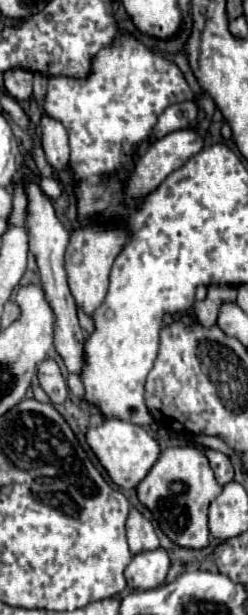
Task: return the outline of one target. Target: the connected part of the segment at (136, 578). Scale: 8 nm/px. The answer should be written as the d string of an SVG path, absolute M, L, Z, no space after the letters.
M155 549L151 553L137 553L125 569L125 579L129 589L145 591L157 589L165 583L169 571L169 555L165 549Z

